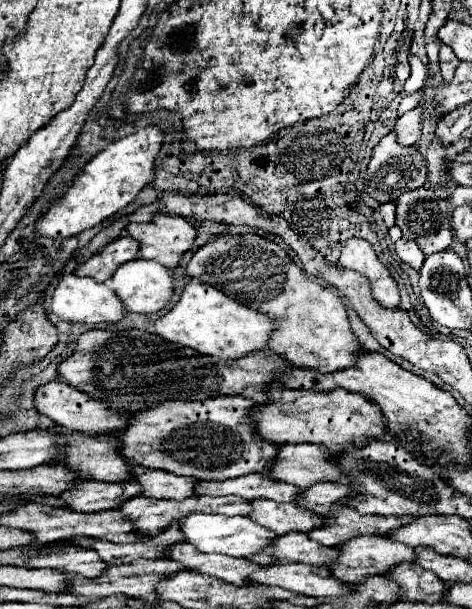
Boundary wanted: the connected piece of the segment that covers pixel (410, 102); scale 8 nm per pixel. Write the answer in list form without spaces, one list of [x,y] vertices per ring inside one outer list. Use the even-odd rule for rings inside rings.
[[[425,87],[419,91],[419,93],[407,96],[404,95],[399,106],[398,106],[398,115],[401,116],[406,112],[414,109],[423,101],[423,91],[425,91]]]

